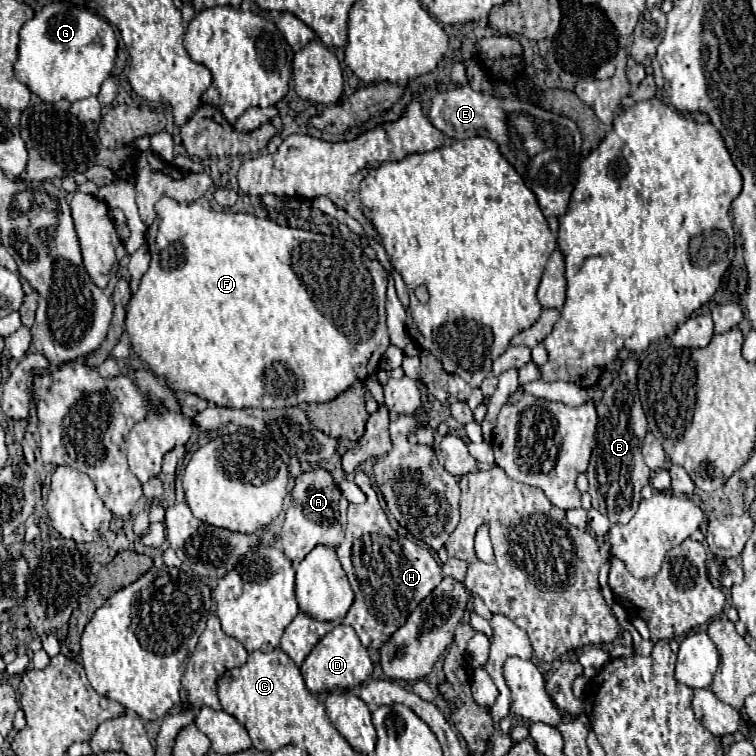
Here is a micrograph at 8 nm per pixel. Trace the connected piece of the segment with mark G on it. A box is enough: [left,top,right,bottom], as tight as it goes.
[14,1,116,101]

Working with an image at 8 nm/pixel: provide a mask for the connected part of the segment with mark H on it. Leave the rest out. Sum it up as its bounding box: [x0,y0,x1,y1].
[336,471,442,653]

